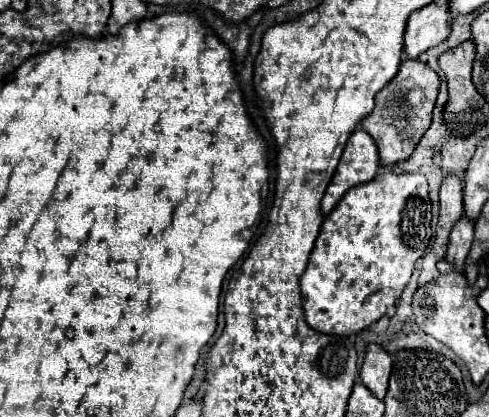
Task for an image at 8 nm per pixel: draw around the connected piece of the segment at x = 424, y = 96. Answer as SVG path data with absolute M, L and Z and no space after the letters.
M405 59L399 73L377 93L375 109L361 121L361 125L375 139L381 165L393 165L409 159L415 145L431 125L431 111L435 107L439 85L439 75L427 63Z

